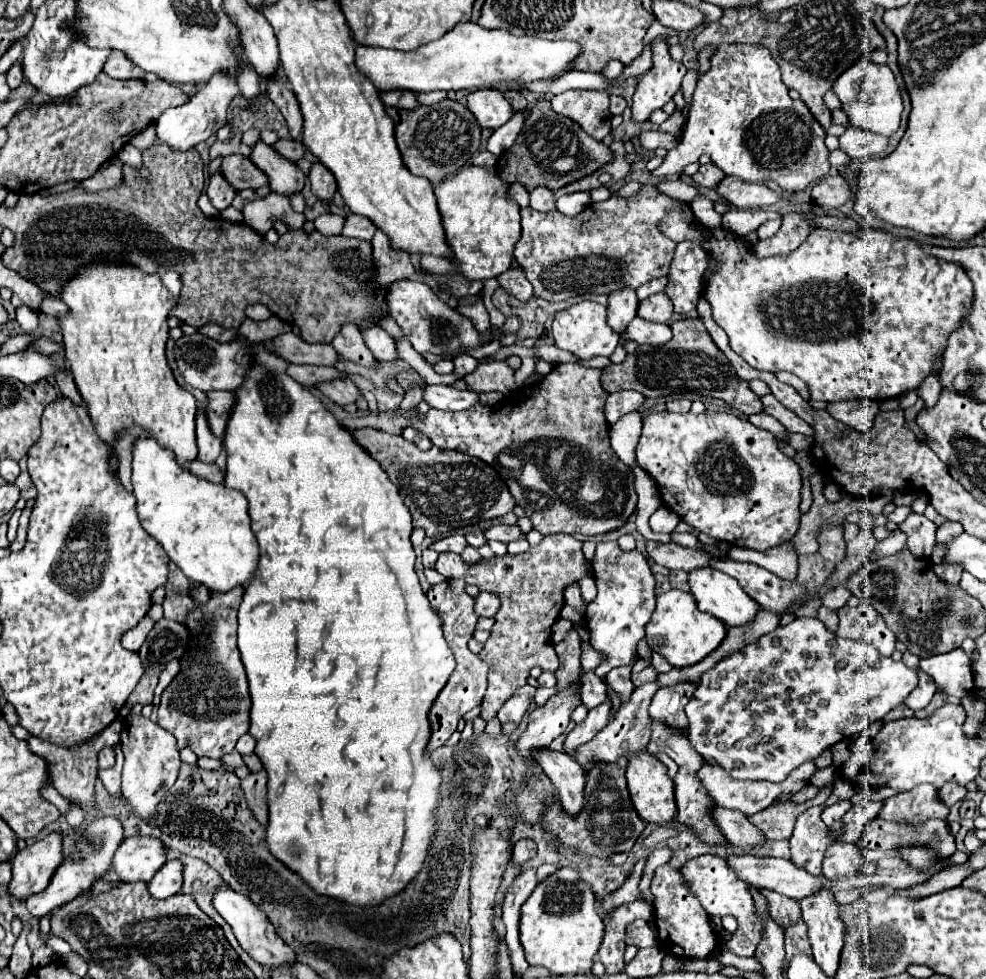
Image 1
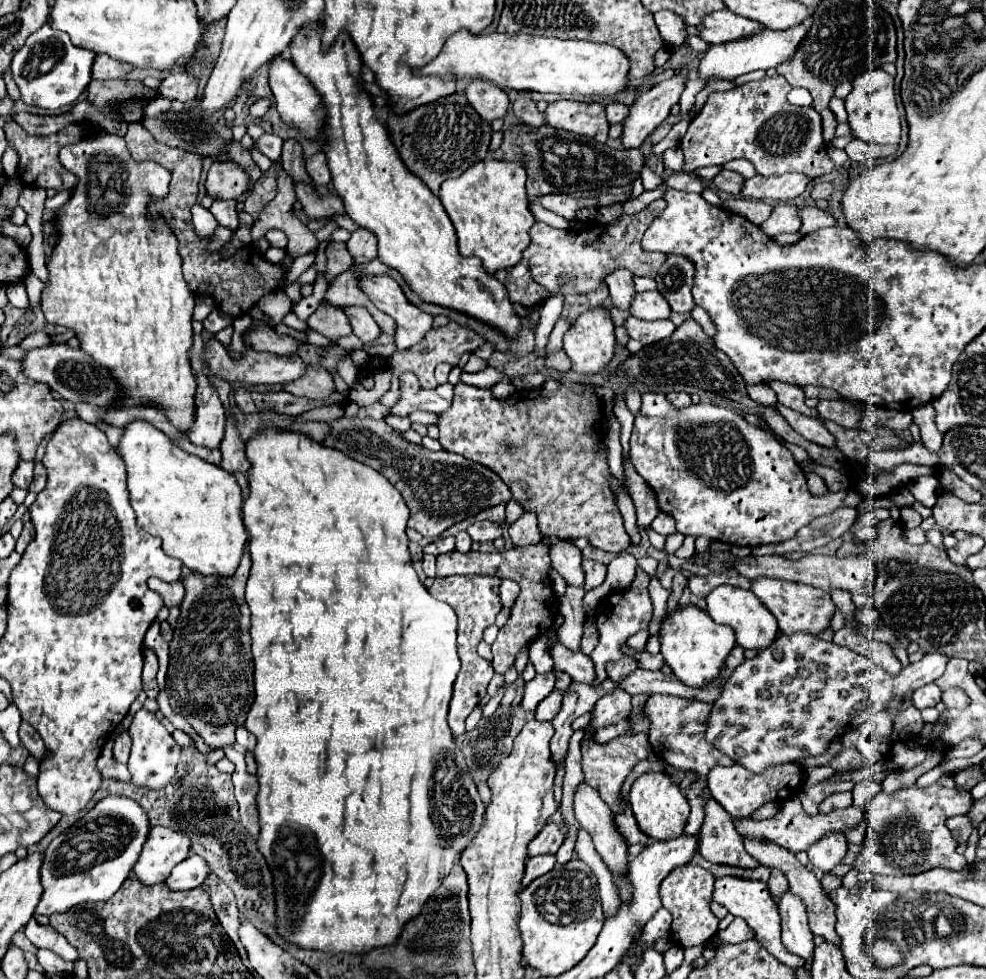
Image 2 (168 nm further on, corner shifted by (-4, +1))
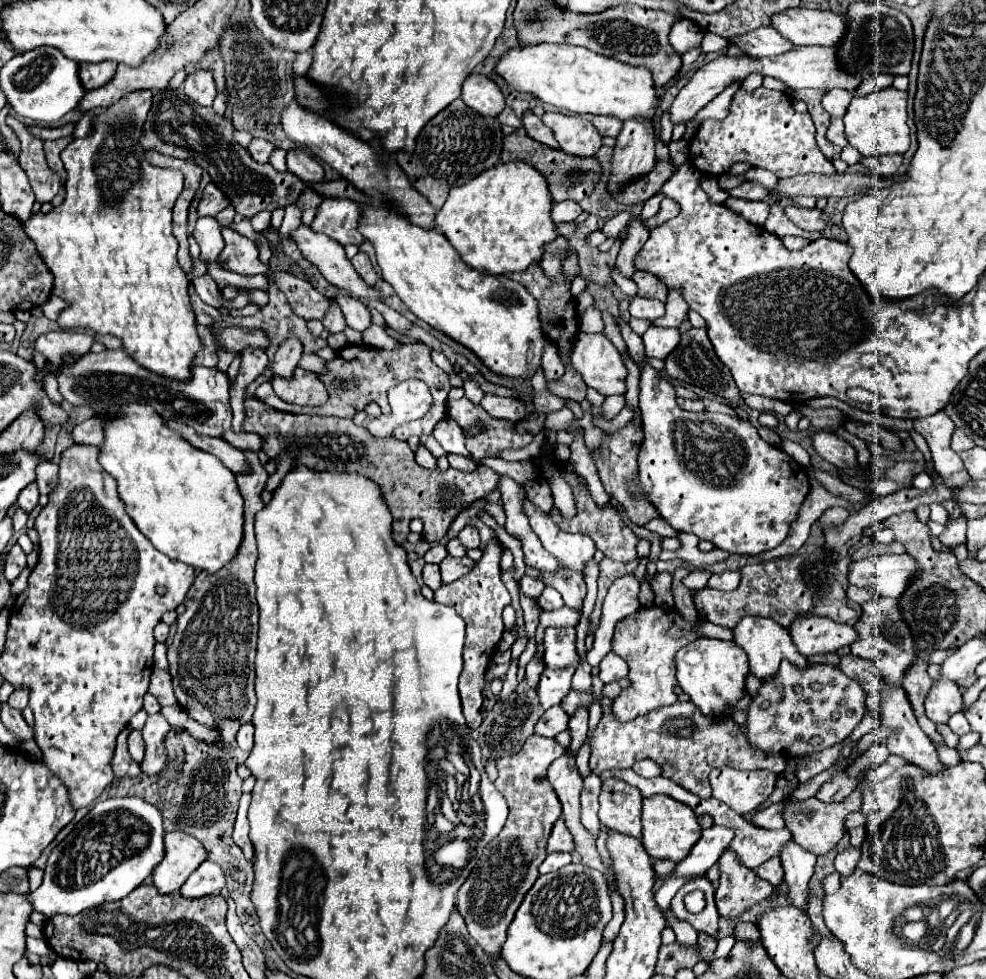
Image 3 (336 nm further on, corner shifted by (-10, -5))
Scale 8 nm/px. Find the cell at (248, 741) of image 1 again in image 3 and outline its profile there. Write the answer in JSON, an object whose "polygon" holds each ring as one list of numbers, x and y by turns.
{"polygon":[[245,723,239,733,237,733,237,745,243,749,243,751,251,751,253,749,253,725,251,723]]}

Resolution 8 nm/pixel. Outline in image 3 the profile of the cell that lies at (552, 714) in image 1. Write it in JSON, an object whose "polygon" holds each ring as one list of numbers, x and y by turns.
{"polygon":[[531,735,515,757,503,757,497,761,499,777,495,779,495,787,509,805,509,817,499,837,483,849,457,897,457,909,465,917,471,937,491,959,501,955,501,945,505,943,515,911,539,877,537,869,547,857,545,843,551,827,561,817,561,803,547,781,547,767,561,757,561,753,565,753,565,749,555,739]]}

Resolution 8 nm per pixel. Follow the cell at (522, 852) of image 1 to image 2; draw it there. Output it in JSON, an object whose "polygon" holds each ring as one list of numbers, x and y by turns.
{"polygon":[[547,823,541,833,529,843,529,857,535,857,535,855,543,855,543,853,557,853,557,849,561,847,563,843,563,833,559,829,557,823]]}

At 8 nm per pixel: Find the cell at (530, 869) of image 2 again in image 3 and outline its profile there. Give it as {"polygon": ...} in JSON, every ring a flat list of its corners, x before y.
{"polygon":[[551,853,545,857,545,861,541,863,539,867,539,873,551,873,551,871,559,871,561,867,569,865,573,859,571,859,571,853]]}

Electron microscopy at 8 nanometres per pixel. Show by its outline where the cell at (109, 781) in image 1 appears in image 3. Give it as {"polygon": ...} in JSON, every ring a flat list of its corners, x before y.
{"polygon":[[129,727,117,737,117,749,115,749,115,755,113,755,113,761,111,761,111,767,113,767,113,773,115,777,139,777,141,775,141,769,135,761,131,761,131,755,127,753,127,735,129,735]]}

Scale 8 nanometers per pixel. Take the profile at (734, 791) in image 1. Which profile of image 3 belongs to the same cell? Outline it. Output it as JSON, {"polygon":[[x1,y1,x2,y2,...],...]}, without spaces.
{"polygon":[[733,767,713,769,709,775,713,797,723,801,739,815,755,811,767,801,777,783,777,773,761,771,737,771]]}

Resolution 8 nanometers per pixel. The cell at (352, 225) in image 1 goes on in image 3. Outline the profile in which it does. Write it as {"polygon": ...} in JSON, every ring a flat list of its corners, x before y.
{"polygon":[[359,251,353,259,351,259,351,263,353,263,353,267,355,267,355,271,369,283,369,285,375,285,377,283,377,271,375,271,375,267,373,267,373,263,371,263,371,259,369,259,369,255,367,253,363,253,363,251]]}

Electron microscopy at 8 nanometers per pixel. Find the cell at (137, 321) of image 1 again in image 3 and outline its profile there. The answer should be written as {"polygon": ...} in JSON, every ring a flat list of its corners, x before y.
{"polygon":[[133,91,113,103,107,113,97,115,97,121,93,121,95,133,87,139,75,139,61,151,67,171,65,201,47,215,37,213,29,217,23,229,55,275,51,293,67,303,67,309,57,317,61,329,83,327,115,335,123,341,123,351,141,367,161,377,189,381,201,341,189,295,191,281,177,263,179,245,171,233,171,211,183,191,183,175,173,169,153,167,143,157,139,135,151,103,151,91]]}

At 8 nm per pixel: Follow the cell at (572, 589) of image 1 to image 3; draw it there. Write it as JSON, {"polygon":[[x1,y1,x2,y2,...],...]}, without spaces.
{"polygon":[[525,501,523,507,529,517,531,529,541,539,545,551,555,555,565,569,579,569,583,573,587,567,587,561,593,559,593,553,595,553,593,539,589,539,589,535,581,535,581,533,573,535,573,533,561,531,549,519,549,515,535,509,531,501]]}

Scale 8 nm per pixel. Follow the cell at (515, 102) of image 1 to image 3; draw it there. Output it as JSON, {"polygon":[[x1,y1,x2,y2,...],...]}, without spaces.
{"polygon":[[527,109,525,113,523,113,523,125,525,125,525,129,527,129,527,135,531,137,531,139,535,139,535,141,539,141,539,143,545,143,545,145,549,145,549,147,559,147,557,145,557,141,555,141,555,137,553,137,553,133,551,133,551,129,541,121,541,117,537,117,531,109]]}

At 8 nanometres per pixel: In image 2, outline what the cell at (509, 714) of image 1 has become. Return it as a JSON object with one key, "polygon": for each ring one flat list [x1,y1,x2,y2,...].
{"polygon":[[547,673,547,675,535,675,529,683,525,683,525,695,521,705,527,711,535,711,535,707,555,689,555,673]]}

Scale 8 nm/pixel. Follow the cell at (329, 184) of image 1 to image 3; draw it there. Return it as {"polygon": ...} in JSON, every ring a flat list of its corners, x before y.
{"polygon":[[293,149,287,153,287,167,305,183,321,183,325,179,321,163,301,149]]}

